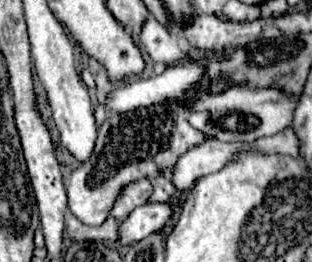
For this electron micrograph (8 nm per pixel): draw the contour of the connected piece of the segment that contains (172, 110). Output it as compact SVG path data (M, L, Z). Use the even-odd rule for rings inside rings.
M175 104L141 108L125 114L123 118L107 116L103 126L97 130L93 154L89 156L89 160L79 164L79 168L73 170L69 178L67 196L73 216L77 216L77 220L87 226L101 226L107 220L109 210L113 208L117 194L125 184L171 170L171 166L183 152L207 140L207 136L189 126L187 118L189 110Z

